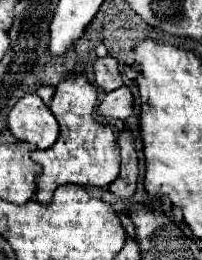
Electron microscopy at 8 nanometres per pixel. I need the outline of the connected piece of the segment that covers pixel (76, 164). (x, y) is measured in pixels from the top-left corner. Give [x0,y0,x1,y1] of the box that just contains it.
[31,78,119,204]

